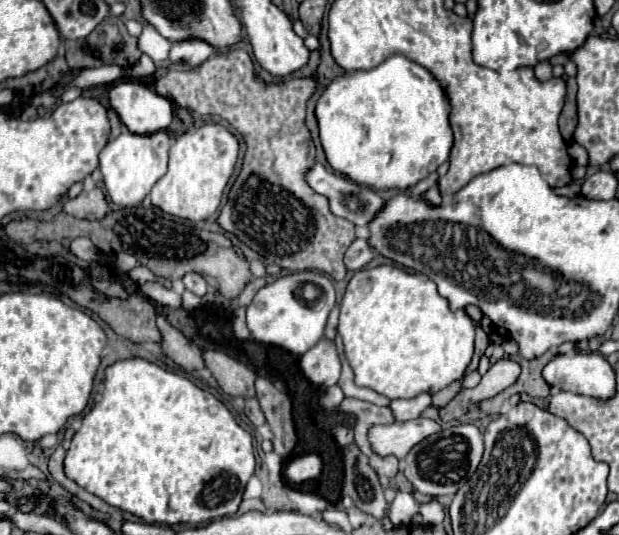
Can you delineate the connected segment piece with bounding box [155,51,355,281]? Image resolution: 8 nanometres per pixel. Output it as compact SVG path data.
M227 51L209 57L197 71L177 71L171 69L167 77L157 79L155 91L163 97L173 99L179 107L187 107L201 115L219 115L227 119L247 141L247 153L243 159L243 169L229 191L229 199L219 213L219 225L233 233L247 247L265 257L267 263L275 263L289 271L317 269L331 275L335 281L345 279L347 267L343 255L351 241L355 241L355 225L347 219L335 217L329 211L327 197L315 193L307 185L307 169L315 165L315 143L309 129L305 127L307 101L317 91L317 81L311 77L295 77L277 85L261 85L255 79L253 61L245 51Z

